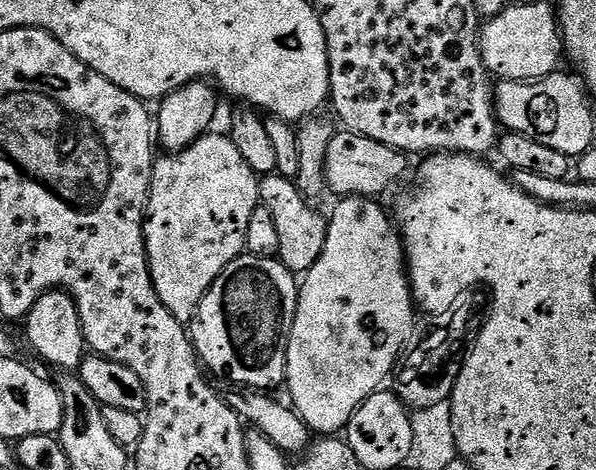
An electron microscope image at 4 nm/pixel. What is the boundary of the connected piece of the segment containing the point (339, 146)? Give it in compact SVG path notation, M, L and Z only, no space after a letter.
M348 131L334 132L331 143L327 147L325 174L329 180L329 193L338 197L372 197L380 198L380 193L388 191L405 177L409 169L410 158L400 149L392 149L390 145L379 143L375 139L367 139L367 135Z

